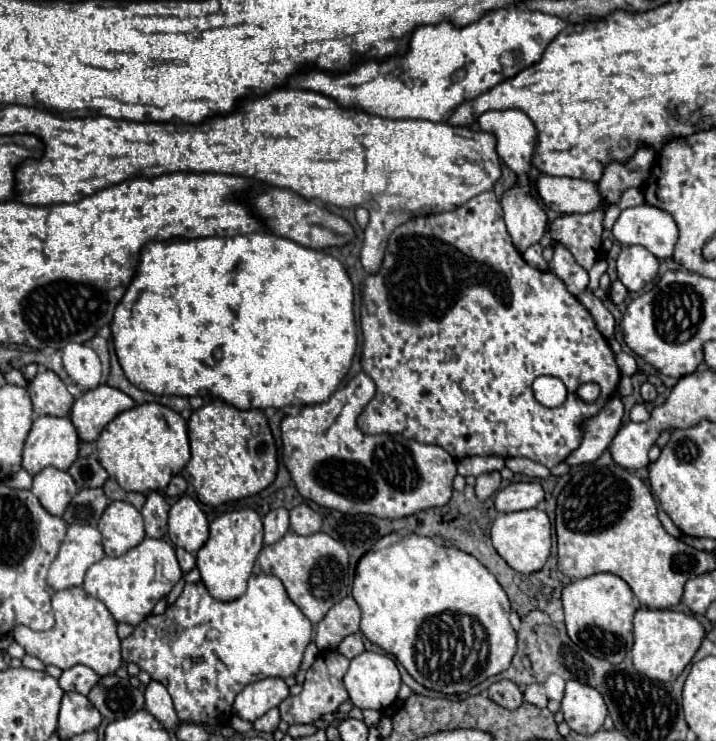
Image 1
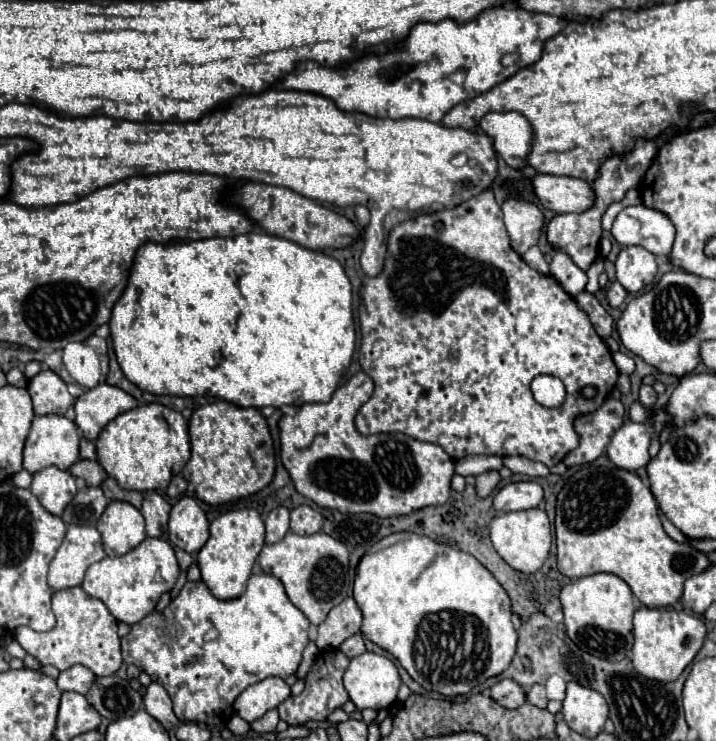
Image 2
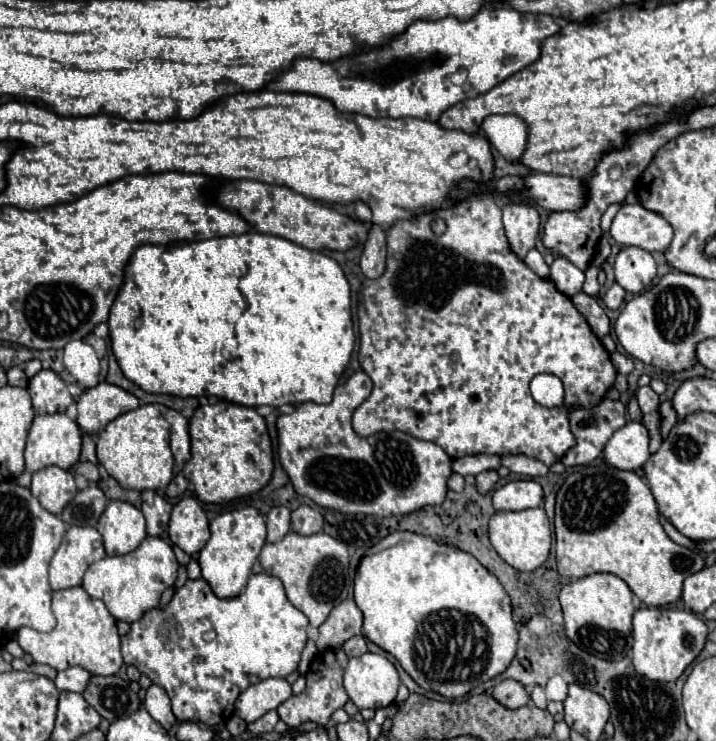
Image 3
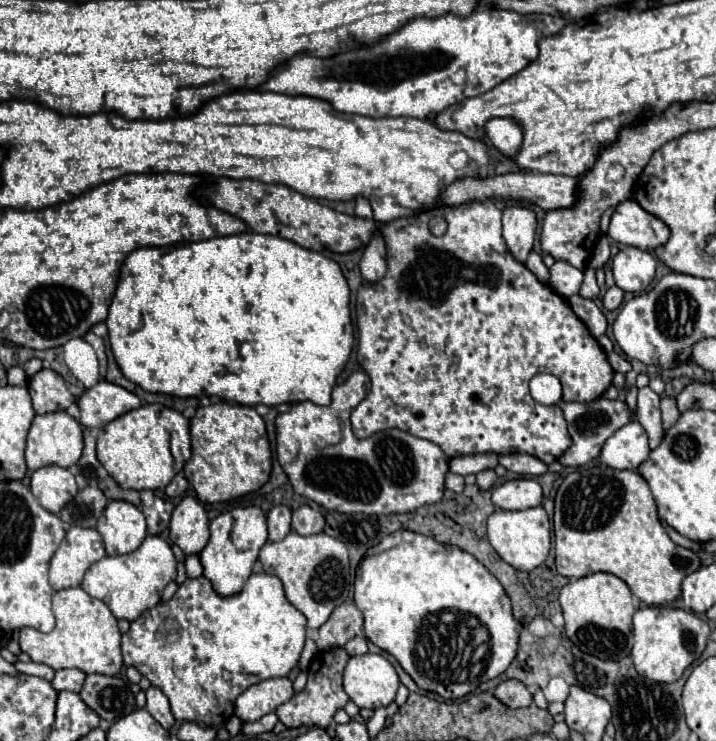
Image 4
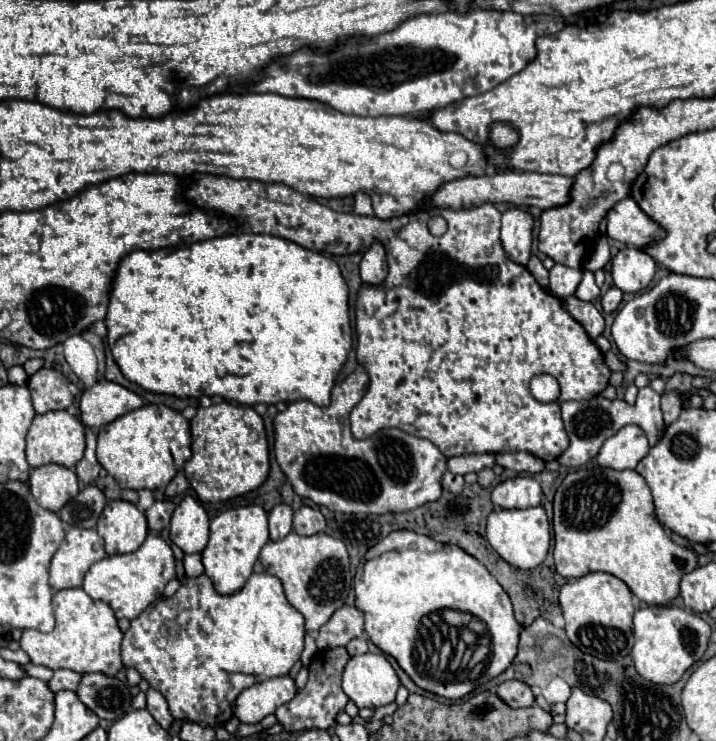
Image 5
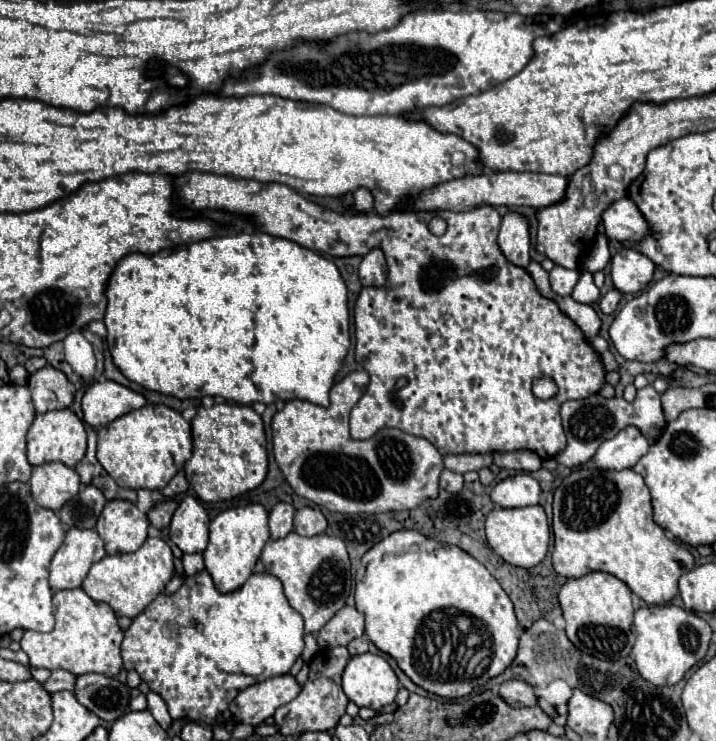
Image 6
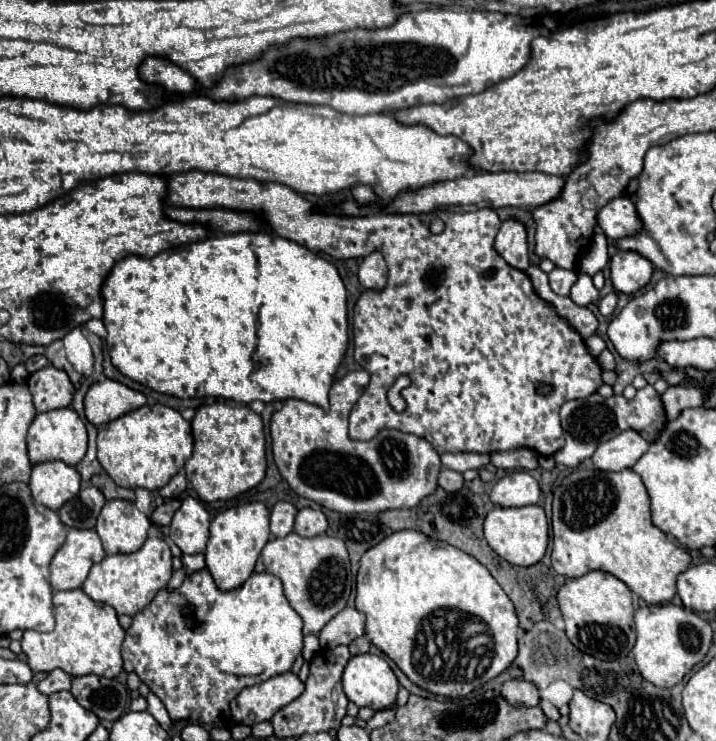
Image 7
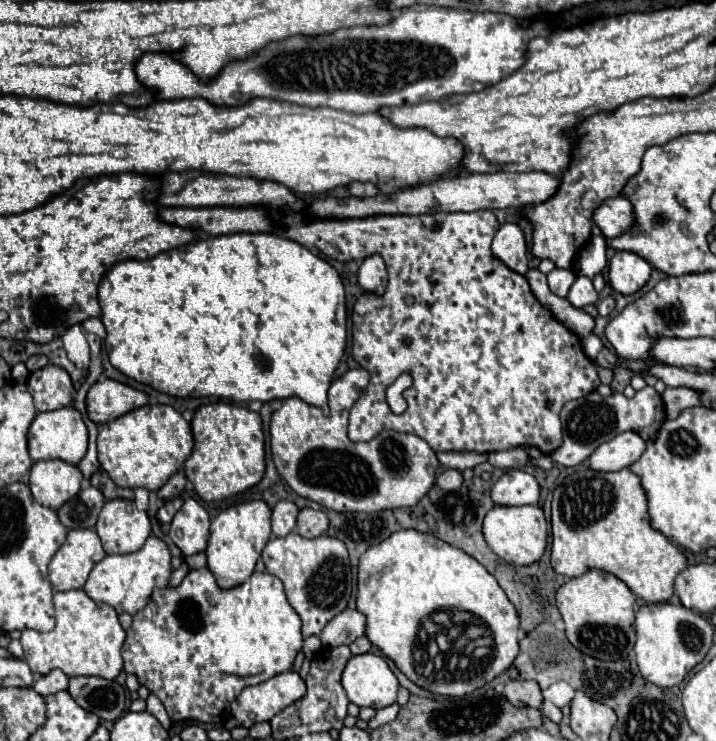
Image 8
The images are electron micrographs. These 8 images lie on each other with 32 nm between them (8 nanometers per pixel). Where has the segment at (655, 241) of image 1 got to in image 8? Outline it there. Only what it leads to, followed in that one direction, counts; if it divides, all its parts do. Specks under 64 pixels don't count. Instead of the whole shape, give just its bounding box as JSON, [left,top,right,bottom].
[592,196,632,238]

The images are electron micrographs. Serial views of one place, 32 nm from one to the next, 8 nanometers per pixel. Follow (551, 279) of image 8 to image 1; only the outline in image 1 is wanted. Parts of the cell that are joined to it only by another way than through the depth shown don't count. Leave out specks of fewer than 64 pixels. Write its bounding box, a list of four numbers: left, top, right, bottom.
[550,244,588,296]

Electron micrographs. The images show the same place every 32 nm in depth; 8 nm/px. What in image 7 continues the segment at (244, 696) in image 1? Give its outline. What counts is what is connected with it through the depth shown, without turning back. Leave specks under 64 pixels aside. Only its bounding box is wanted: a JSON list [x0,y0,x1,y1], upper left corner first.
[236,672,304,724]

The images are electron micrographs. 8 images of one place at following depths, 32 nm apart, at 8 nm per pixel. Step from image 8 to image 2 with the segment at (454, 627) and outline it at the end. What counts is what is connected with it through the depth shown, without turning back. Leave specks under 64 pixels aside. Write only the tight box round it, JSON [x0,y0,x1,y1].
[354,532,518,696]

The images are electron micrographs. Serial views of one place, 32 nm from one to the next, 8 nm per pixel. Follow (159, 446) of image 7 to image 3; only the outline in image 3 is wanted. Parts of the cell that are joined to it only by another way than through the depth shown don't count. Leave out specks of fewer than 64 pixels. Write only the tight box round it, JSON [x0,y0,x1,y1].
[96,404,190,490]

